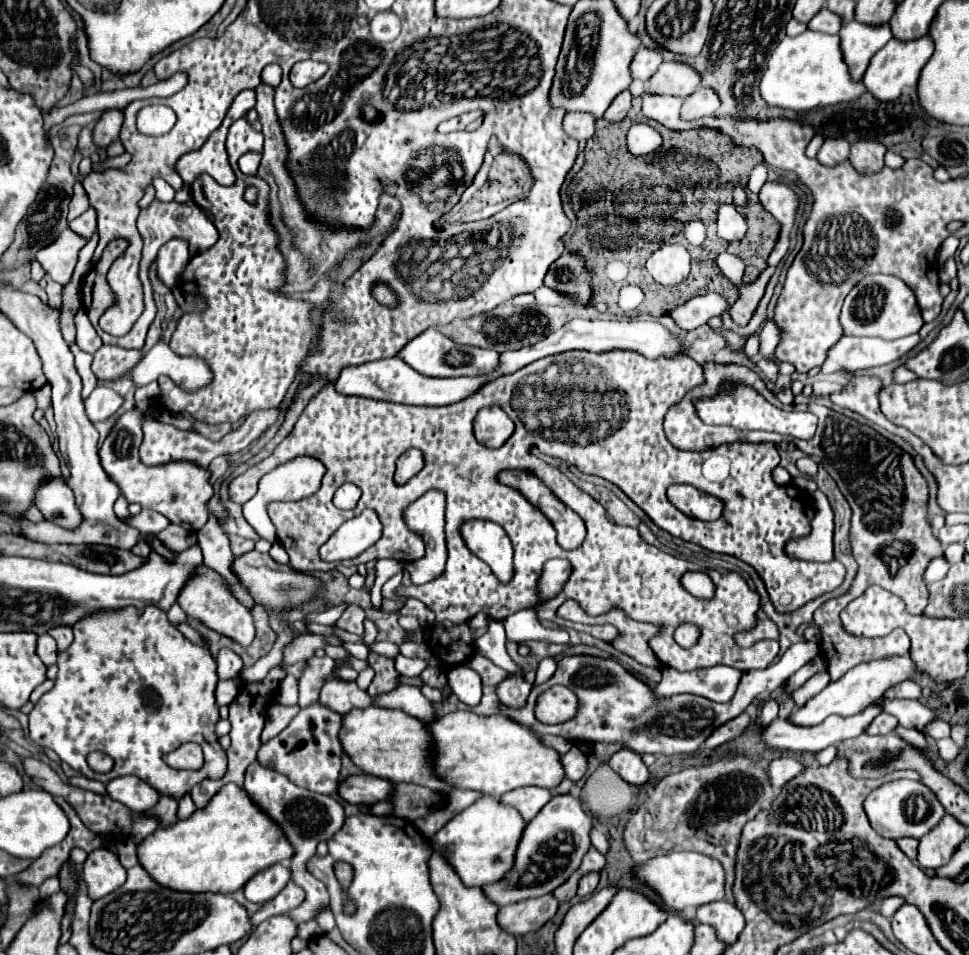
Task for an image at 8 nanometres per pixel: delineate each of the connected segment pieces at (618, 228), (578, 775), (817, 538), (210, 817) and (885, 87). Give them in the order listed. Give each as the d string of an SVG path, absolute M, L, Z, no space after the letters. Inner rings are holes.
M605 119L597 121L595 137L587 141L585 147L585 165L577 173L575 181L569 185L569 195L573 195L571 205L577 213L577 229L567 243L571 253L583 253L587 265L593 271L593 305L605 303L609 313L613 315L631 315L629 311L621 311L617 305L619 283L613 283L605 277L605 265L609 261L623 261L629 265L629 275L625 283L635 283L643 289L645 299L639 305L637 313L661 317L667 315L677 305L683 305L693 295L717 291L729 303L739 297L739 287L733 285L719 269L715 269L715 259L719 253L729 251L739 255L747 269L743 275L743 283L751 283L759 277L759 273L767 267L767 257L777 243L779 223L765 213L759 205L757 195L747 193L751 203L749 207L741 207L741 215L745 217L749 229L741 241L721 241L715 233L717 209L723 203L731 203L729 183L741 183L747 187L747 179L751 169L763 161L763 155L751 147L739 147L715 129L693 129L693 131L667 131L665 127L655 127L663 135L663 145L649 157L633 157L625 147L625 123L611 123ZM687 219L699 219L705 223L707 239L701 247L691 247L691 273L685 281L673 287L659 285L645 269L645 261L655 251L655 243L663 243L671 239L671 235L681 235L683 223Z
M571 747L571 751L567 755L563 755L563 763L565 763L567 777L573 779L573 781L583 779L587 769L589 769L589 757L587 757L587 753L579 751L577 747Z
M815 491L817 515L811 523L811 533L803 541L789 541L785 551L789 557L806 561L833 561L833 509L823 491Z
M225 785L205 809L145 837L137 853L139 863L159 885L187 893L235 893L255 873L291 859L293 847L283 829L251 801L243 787Z
M929 35L921 37L921 39L913 39L913 41L899 41L899 39L891 39L881 51L875 53L875 57L869 63L869 69L863 77L865 87L873 93L873 97L877 97L879 101L893 101L901 95L901 91L905 87L915 87L919 81L919 73L923 69L923 65L929 61L929 57L933 55L933 41Z

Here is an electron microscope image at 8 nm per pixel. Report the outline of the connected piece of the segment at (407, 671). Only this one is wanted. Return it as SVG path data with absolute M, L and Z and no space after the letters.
M432 654L429 661L417 658L395 658L394 663L397 671L403 673L405 677L417 677L417 675L421 675L421 671L423 671L427 665L436 667L437 658L434 654Z

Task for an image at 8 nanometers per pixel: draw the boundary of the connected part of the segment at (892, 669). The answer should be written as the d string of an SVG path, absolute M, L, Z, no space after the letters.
M909 655L903 657L887 657L887 659L875 659L875 661L863 661L859 663L855 669L849 669L839 681L829 683L819 695L815 695L805 707L797 707L791 713L791 721L797 725L817 725L819 721L823 721L829 715L841 715L841 717L849 717L855 715L859 711L863 711L867 705L871 705L873 701L877 701L891 685L897 685L899 681L907 681L913 679L919 671L915 669L913 661L909 659Z

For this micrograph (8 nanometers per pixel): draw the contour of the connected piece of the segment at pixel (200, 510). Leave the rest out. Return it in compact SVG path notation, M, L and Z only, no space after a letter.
M133 409L123 413L117 423L113 425L109 437L99 449L101 465L107 475L119 485L121 495L127 497L129 503L139 503L143 509L157 511L169 519L169 523L181 525L187 531L199 531L209 515L207 515L207 501L211 499L211 473L205 467L199 467L191 461L171 461L167 465L147 467L139 459L139 445L141 445L141 411Z

